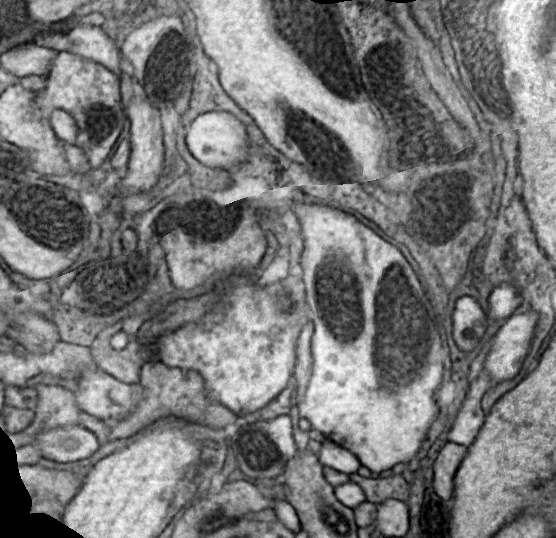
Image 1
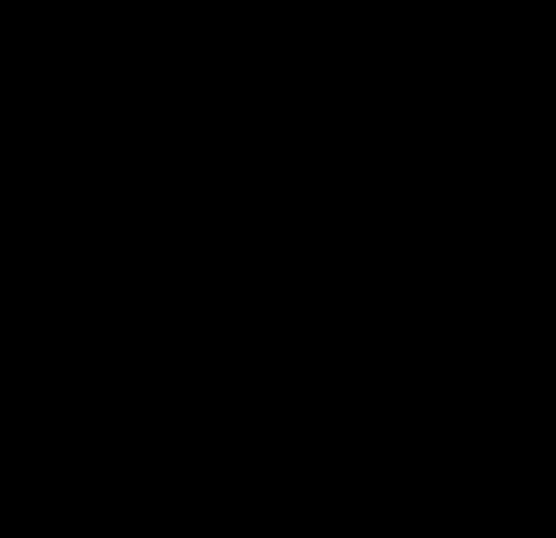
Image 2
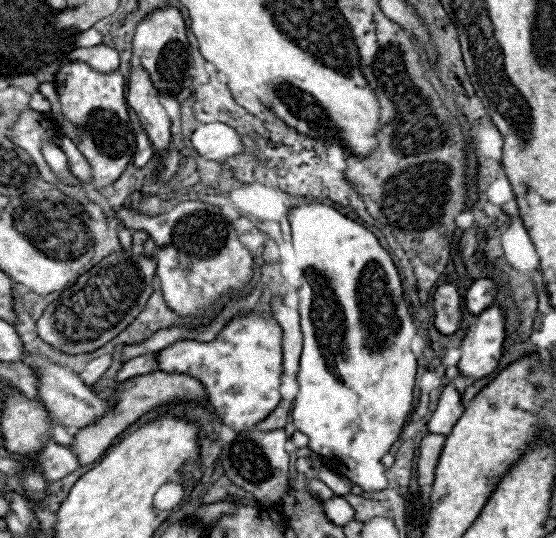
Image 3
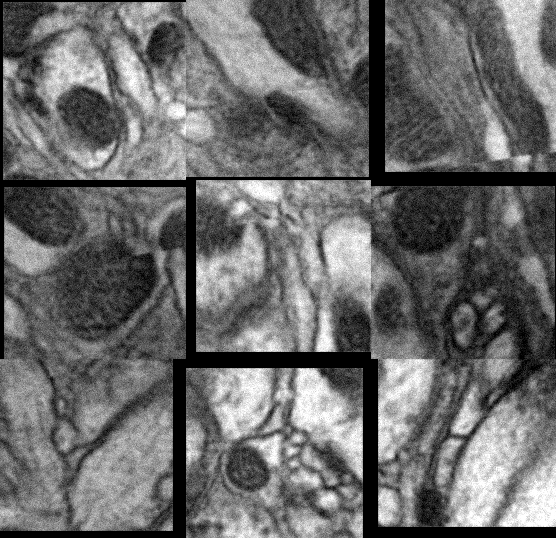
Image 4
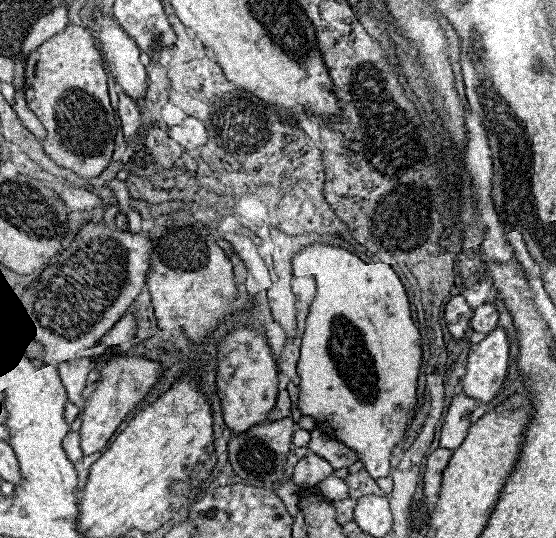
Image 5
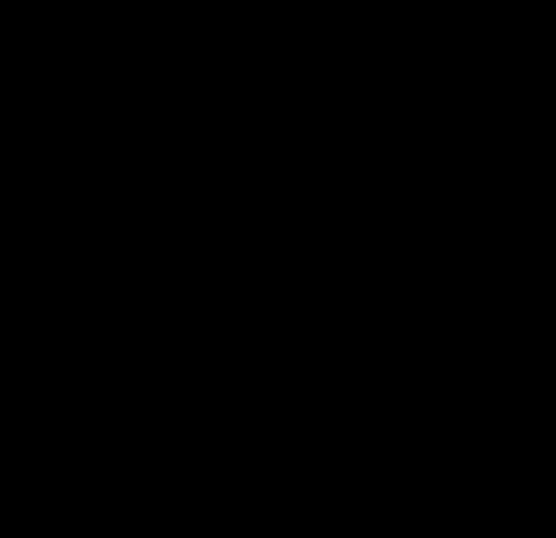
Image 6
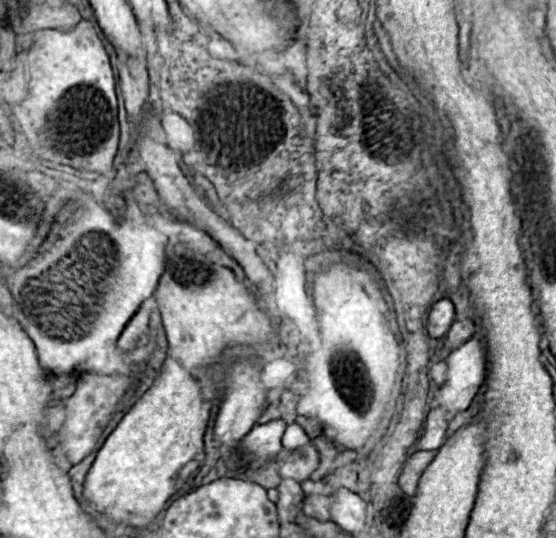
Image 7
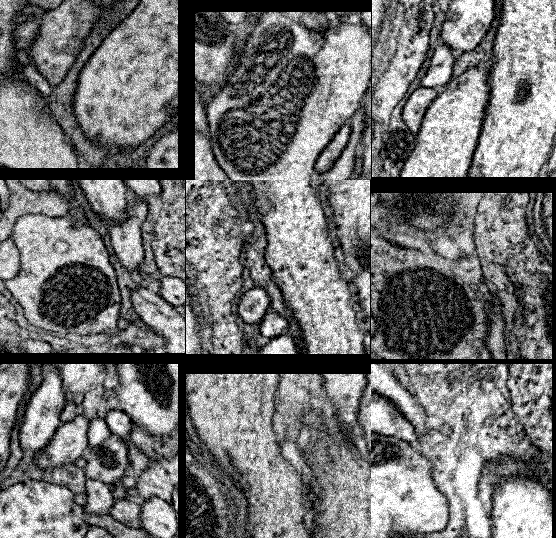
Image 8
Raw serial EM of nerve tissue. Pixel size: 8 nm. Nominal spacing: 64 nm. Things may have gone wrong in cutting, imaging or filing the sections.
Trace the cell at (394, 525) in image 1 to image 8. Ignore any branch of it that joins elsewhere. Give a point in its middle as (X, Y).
(159, 519)

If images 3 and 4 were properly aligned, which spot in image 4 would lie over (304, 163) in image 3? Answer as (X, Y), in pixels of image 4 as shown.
(299, 171)

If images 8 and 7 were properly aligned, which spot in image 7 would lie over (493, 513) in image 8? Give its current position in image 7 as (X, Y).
(324, 326)

